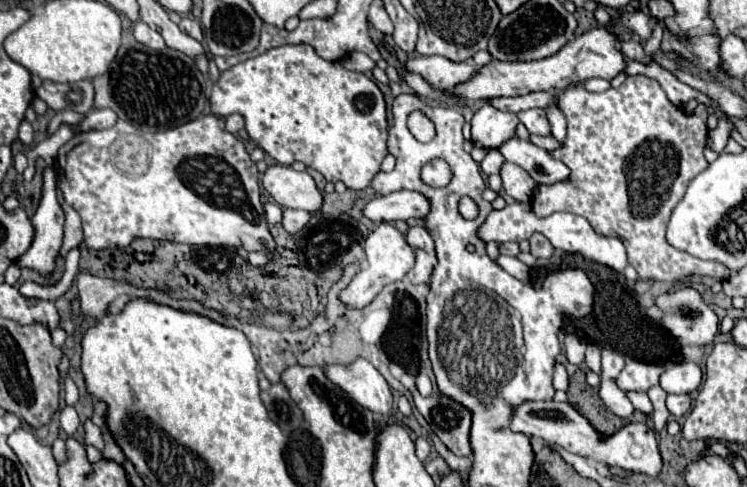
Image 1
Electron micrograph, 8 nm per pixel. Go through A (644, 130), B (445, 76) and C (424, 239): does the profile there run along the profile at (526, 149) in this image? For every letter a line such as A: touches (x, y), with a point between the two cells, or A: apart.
A: touches (558, 180)
B: apart
C: apart

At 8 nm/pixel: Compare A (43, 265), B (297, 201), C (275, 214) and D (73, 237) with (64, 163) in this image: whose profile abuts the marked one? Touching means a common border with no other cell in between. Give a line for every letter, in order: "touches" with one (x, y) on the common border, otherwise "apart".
A: touches (56, 176)
B: touches (259, 183)
C: touches (265, 214)
D: touches (74, 209)

